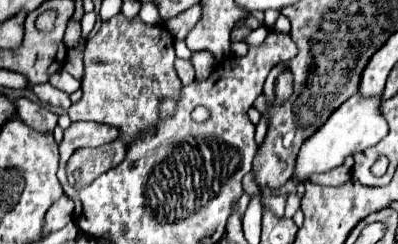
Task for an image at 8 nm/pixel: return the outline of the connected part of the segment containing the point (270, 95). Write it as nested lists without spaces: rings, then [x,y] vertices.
[[[279,65],[279,67],[271,69],[271,73],[269,73],[267,81],[265,81],[265,89],[263,89],[263,93],[267,95],[267,101],[273,101],[273,99],[275,99],[275,81],[277,81],[277,77],[279,77],[281,69],[283,69],[283,65]]]

